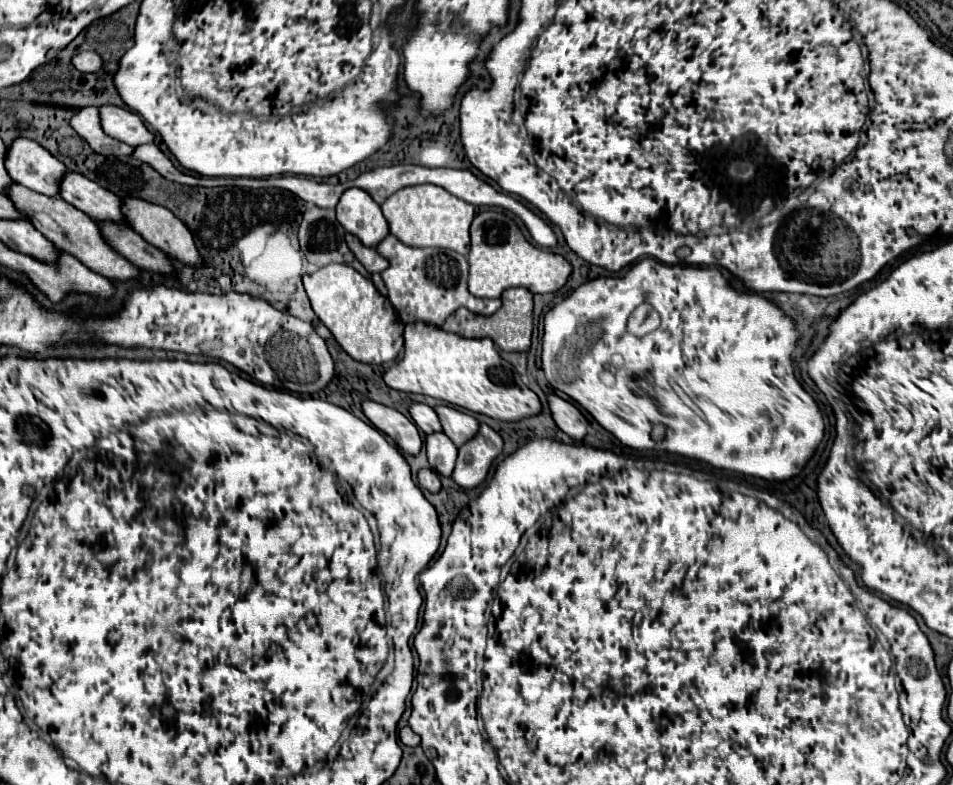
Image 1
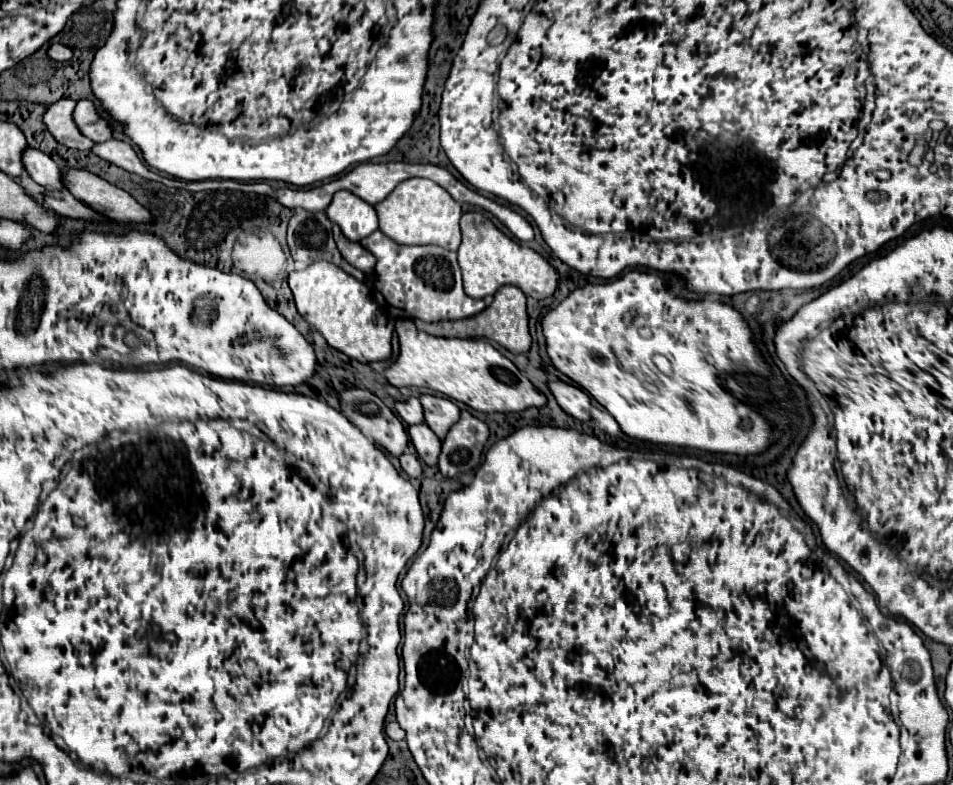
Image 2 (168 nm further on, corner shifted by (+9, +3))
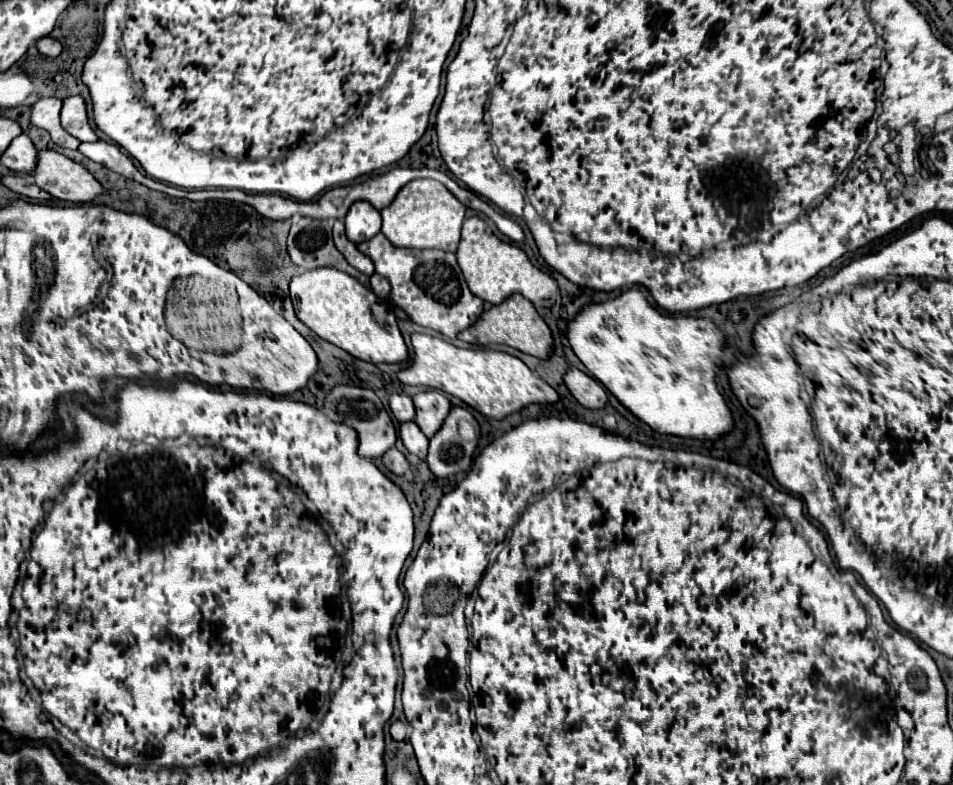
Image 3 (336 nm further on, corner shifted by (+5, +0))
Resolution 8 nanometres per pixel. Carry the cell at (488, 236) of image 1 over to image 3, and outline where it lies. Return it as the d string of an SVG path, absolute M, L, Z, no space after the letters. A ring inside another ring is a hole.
M479 216L467 218L463 222L457 262L459 262L459 268L463 270L469 290L489 304L501 304L505 298L517 292L523 294L527 300L531 300L531 304L535 306L553 306L555 300L559 298L557 282L551 280L539 268L535 268L521 248L499 240Z

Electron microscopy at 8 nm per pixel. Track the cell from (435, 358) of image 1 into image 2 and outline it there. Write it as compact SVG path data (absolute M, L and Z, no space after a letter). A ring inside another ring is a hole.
M397 321L395 331L399 335L399 357L397 361L385 369L385 379L393 387L429 387L433 391L439 391L447 395L449 399L461 401L469 405L475 411L481 413L517 413L525 411L529 407L543 407L545 395L537 391L531 381L507 359L503 357L491 343L483 339L445 339L445 337L433 337L421 329L413 321Z

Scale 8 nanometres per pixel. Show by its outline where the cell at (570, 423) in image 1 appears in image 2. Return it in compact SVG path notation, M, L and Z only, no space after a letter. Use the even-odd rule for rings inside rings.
M559 379L549 383L549 389L551 389L555 401L559 403L559 407L567 415L571 415L577 421L589 421L591 401L589 401L589 395L583 389L575 387L575 385L569 385L569 383L563 383Z

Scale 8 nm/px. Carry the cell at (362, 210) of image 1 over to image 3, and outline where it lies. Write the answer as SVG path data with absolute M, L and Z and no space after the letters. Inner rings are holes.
M355 202L343 222L347 228L347 238L355 244L373 238L381 230L381 214L369 202Z

